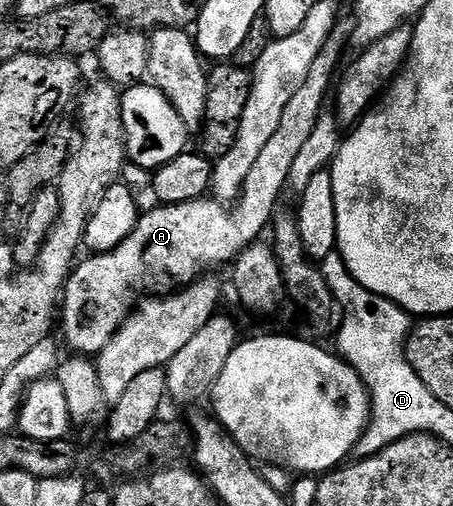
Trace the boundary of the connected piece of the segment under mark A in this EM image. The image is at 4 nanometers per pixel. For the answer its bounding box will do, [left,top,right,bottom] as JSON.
[60,21,351,356]

